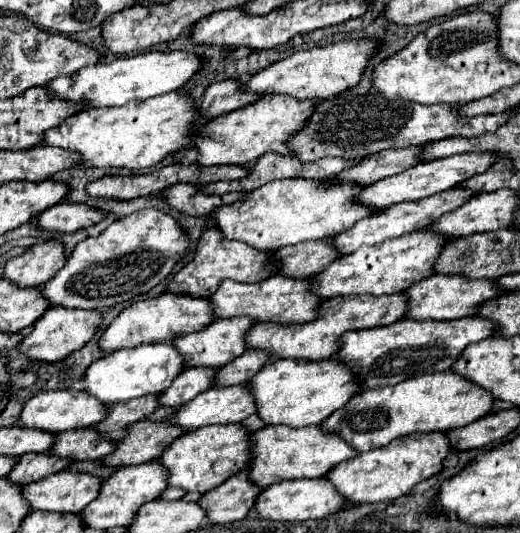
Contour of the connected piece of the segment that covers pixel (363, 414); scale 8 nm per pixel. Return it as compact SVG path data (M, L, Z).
M450 371L434 373L428 377L416 377L402 381L394 387L376 387L356 393L344 409L334 411L320 427L330 433L338 433L356 451L370 451L388 445L392 439L410 433L428 431L448 431L484 417L492 409L492 395L488 395L478 385L466 381Z

